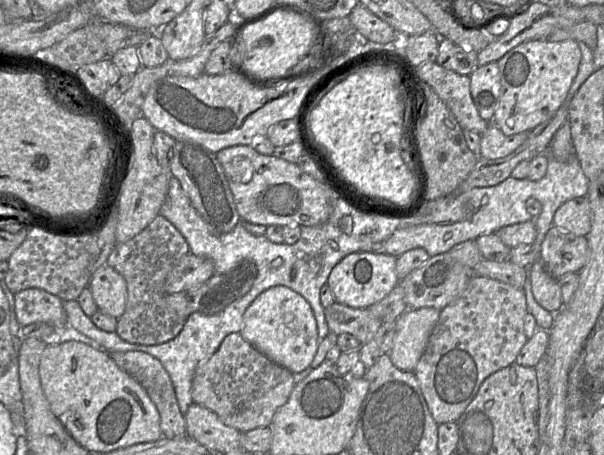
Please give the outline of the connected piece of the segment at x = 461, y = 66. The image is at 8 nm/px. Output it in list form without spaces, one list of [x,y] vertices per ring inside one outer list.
[[[440,38],[436,63],[461,75],[471,75],[478,66],[478,52],[464,49],[447,38]]]

